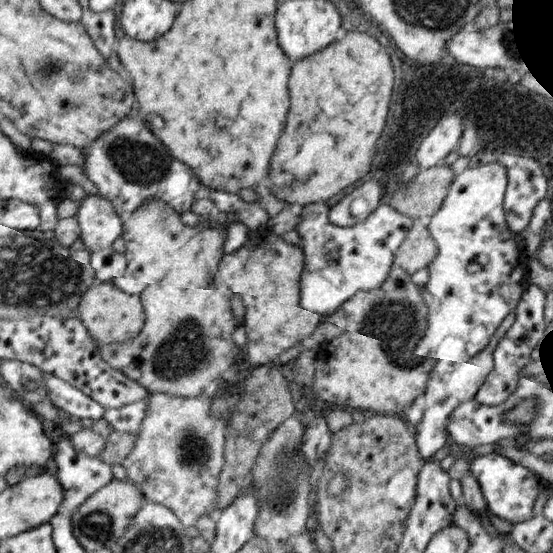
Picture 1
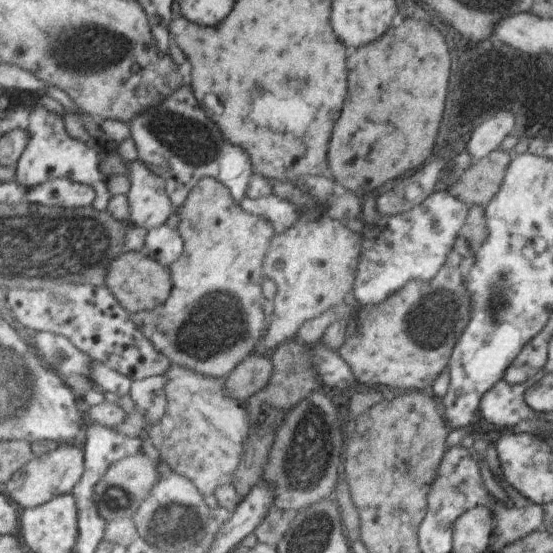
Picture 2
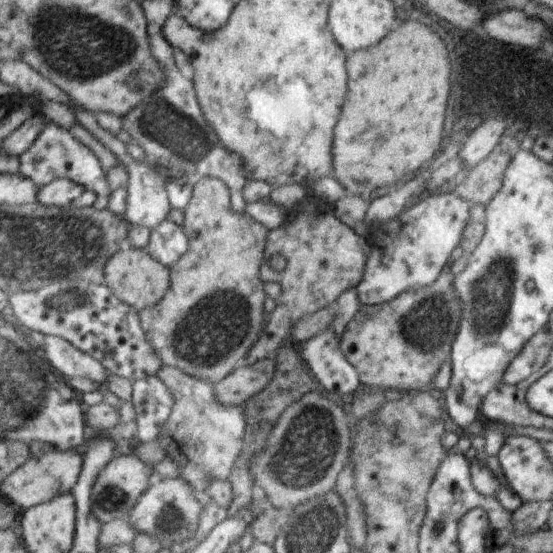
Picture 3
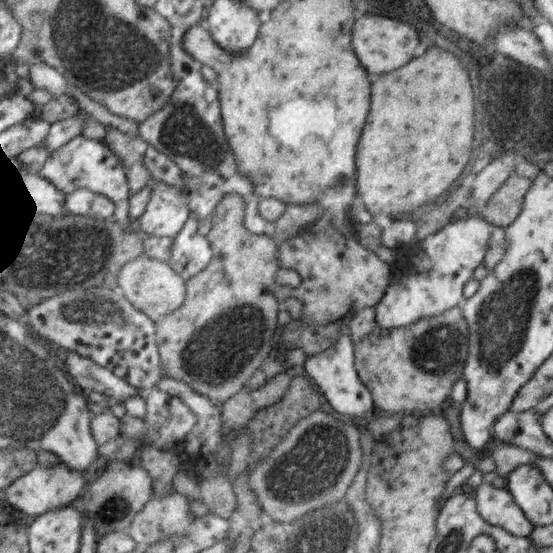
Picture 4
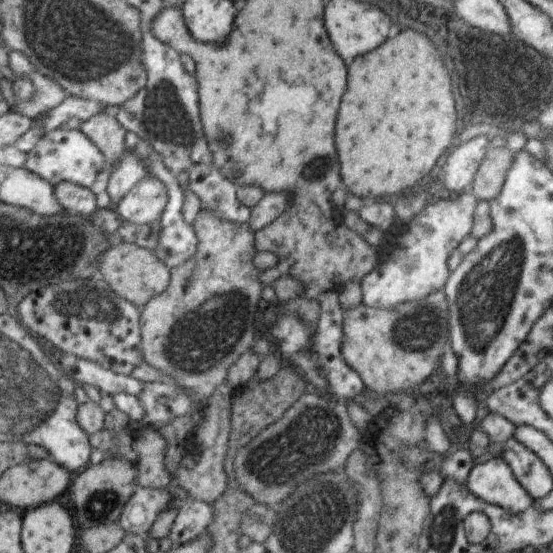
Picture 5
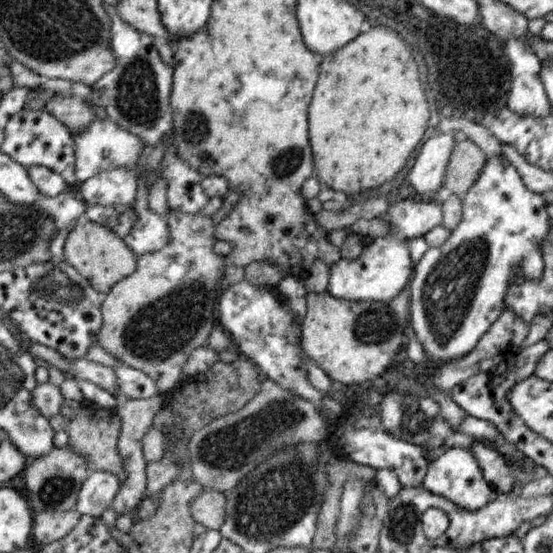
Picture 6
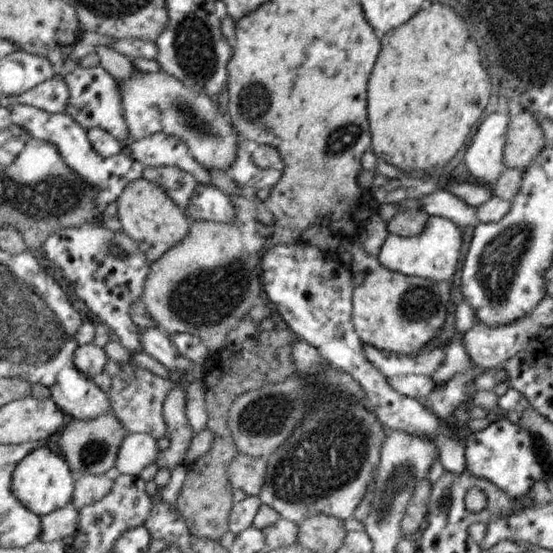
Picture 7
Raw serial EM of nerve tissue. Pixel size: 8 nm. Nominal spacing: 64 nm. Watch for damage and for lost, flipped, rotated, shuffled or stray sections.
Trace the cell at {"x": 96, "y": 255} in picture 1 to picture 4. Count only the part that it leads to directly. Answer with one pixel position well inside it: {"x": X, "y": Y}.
{"x": 192, "y": 253}

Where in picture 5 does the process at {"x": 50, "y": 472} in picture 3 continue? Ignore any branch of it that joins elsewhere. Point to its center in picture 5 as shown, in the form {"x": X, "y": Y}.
{"x": 35, "y": 481}

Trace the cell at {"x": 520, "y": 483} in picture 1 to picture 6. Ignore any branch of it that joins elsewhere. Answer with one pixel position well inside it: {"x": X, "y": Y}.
{"x": 497, "y": 471}

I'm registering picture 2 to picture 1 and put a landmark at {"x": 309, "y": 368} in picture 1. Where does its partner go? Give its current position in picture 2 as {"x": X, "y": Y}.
{"x": 336, "y": 343}

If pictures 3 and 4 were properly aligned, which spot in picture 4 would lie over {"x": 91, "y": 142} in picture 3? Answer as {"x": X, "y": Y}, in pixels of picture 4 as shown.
{"x": 112, "y": 152}

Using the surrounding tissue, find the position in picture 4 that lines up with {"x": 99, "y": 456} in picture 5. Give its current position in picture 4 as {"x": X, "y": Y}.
{"x": 108, "y": 466}

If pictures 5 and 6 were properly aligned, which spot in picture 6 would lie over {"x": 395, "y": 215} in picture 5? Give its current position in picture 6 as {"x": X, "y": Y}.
{"x": 363, "y": 207}

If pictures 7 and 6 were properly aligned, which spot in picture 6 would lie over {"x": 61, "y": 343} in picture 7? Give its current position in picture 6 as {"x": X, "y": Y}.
{"x": 13, "y": 384}

